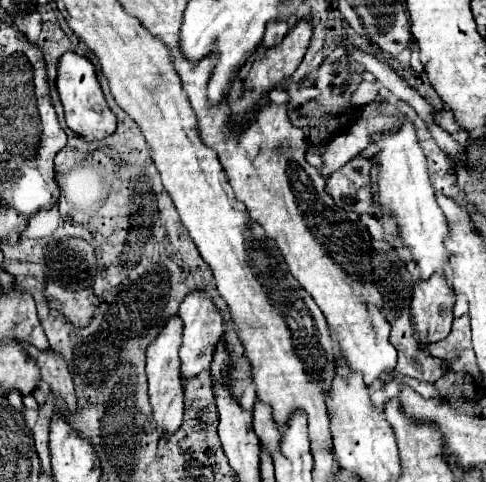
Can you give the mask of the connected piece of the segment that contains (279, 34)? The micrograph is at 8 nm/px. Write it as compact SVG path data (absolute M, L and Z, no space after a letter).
M279 22L279 24L271 24L271 26L267 26L267 32L265 32L265 40L263 40L263 44L265 44L265 48L267 46L277 46L285 36L287 36L287 32L289 32L289 28L287 28L287 24L285 22Z

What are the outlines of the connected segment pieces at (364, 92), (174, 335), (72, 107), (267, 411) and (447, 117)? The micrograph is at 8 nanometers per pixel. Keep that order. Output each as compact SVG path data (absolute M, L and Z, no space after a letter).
M363 80L352 95L352 107L360 108L372 102L382 89L378 80Z
M173 316L155 342L147 348L147 378L149 378L149 402L153 408L153 420L161 434L173 434L183 420L183 378L179 374L179 350L181 346L181 320Z
M65 52L57 64L55 84L59 90L61 104L65 108L65 122L75 134L81 134L85 140L101 140L115 132L117 118L105 102L105 96L99 88L99 80L95 76L93 64L85 56L79 56L75 52Z
M257 400L255 408L253 408L253 430L259 436L261 442L261 450L263 452L277 452L279 450L279 440L281 440L281 432L277 428L277 424L271 418L271 408L261 404Z
M437 110L437 122L449 132L449 134L459 134L463 128L459 126L459 122L455 120L453 112L449 110Z

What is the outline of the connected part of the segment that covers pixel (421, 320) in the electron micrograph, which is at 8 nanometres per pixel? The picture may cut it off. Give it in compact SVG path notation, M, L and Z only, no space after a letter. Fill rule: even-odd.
M443 276L417 282L411 298L411 322L419 336L421 350L445 340L451 332L455 294Z

